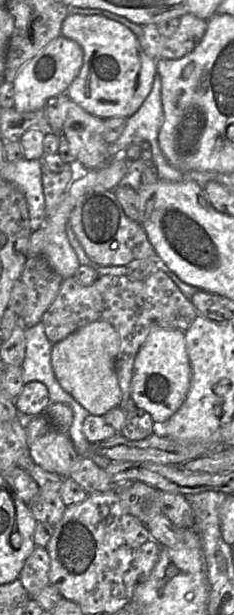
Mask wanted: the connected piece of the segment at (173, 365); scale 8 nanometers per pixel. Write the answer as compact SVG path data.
M153 326L134 361L131 398L136 407L148 412L157 428L166 423L183 404L191 381L185 331Z

